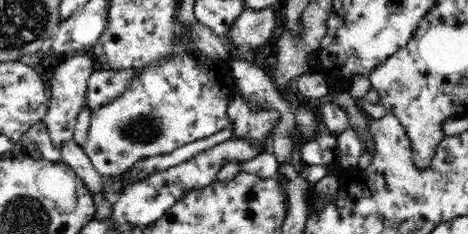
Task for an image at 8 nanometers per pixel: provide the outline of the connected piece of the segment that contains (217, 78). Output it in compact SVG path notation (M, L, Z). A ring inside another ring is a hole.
M186 50L186 52L170 54L168 58L158 58L140 70L140 74L132 80L124 96L120 96L112 104L92 114L90 134L84 152L88 154L88 160L92 162L98 176L120 178L142 158L170 154L178 148L184 148L186 144L206 140L226 130L230 126L228 102L234 100L236 90L238 88L234 78L230 76L228 60L212 60L200 50Z

